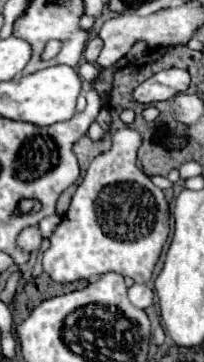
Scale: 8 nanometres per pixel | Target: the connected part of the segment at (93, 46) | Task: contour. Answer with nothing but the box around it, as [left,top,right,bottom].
[84,37,102,63]

